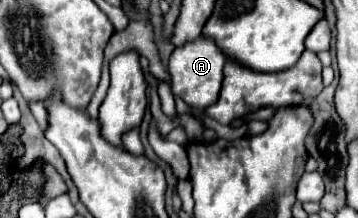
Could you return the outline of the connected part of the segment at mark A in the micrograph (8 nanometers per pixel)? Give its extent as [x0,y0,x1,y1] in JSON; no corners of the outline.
[169,36,227,110]

